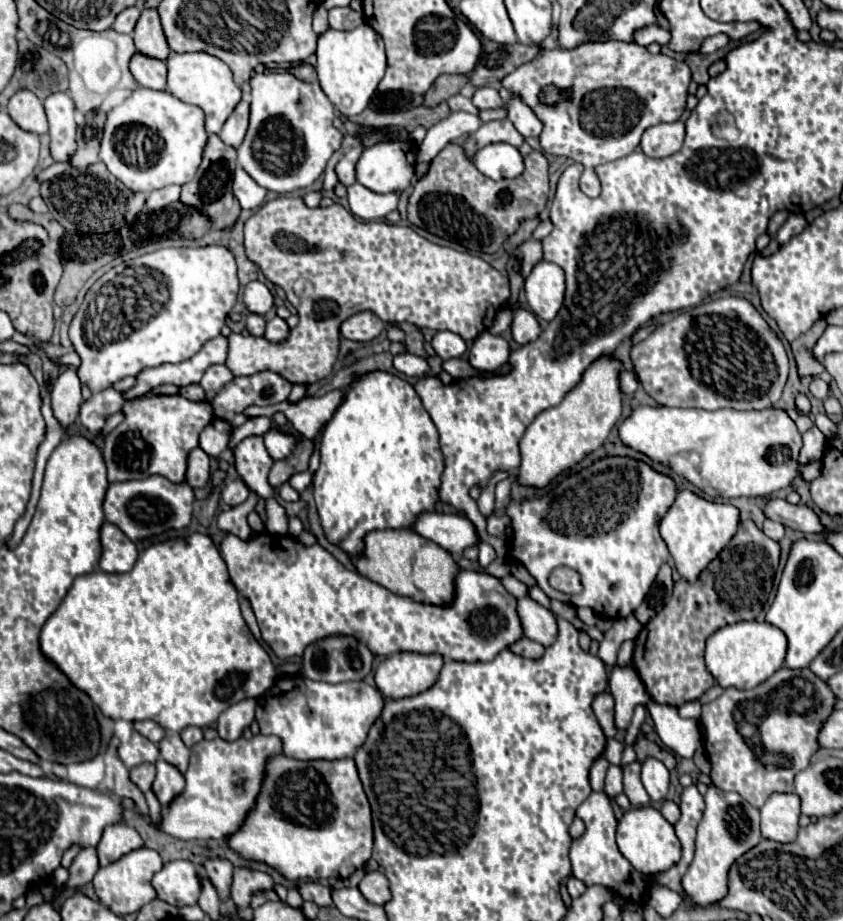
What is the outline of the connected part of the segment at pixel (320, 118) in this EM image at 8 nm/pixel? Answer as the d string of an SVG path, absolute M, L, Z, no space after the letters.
M262 73L250 79L252 103L250 103L250 127L244 143L238 147L238 165L264 189L274 193L292 193L310 187L326 169L328 159L340 149L342 133L332 125L334 105L318 83L306 83L292 73Z

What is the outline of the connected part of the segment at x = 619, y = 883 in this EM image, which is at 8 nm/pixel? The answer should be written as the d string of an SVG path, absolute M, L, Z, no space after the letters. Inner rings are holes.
M592 791L590 797L576 809L576 815L584 821L586 831L580 839L572 841L572 846L569 851L569 858L571 861L571 875L576 879L584 881L588 887L590 885L604 885L616 893L620 893L622 897L640 903L642 901L642 893L650 883L644 883L642 875L636 875L632 865L628 863L628 859L620 853L618 845L616 845L616 827L618 821L614 817L612 805L608 795L604 795L604 791ZM636 877L640 881L636 881Z

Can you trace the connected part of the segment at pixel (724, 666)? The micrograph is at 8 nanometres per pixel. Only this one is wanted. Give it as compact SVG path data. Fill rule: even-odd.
M740 621L718 629L706 639L704 661L708 673L716 679L720 687L752 689L784 665L786 647L788 643L778 627L772 627L770 623L758 623L758 621Z

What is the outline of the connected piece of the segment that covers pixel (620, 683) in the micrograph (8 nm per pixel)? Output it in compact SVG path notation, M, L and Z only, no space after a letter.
M614 667L610 675L610 693L616 699L614 709L614 727L618 731L626 731L630 727L630 719L634 707L640 703L648 703L652 697L648 695L644 683L630 667Z

